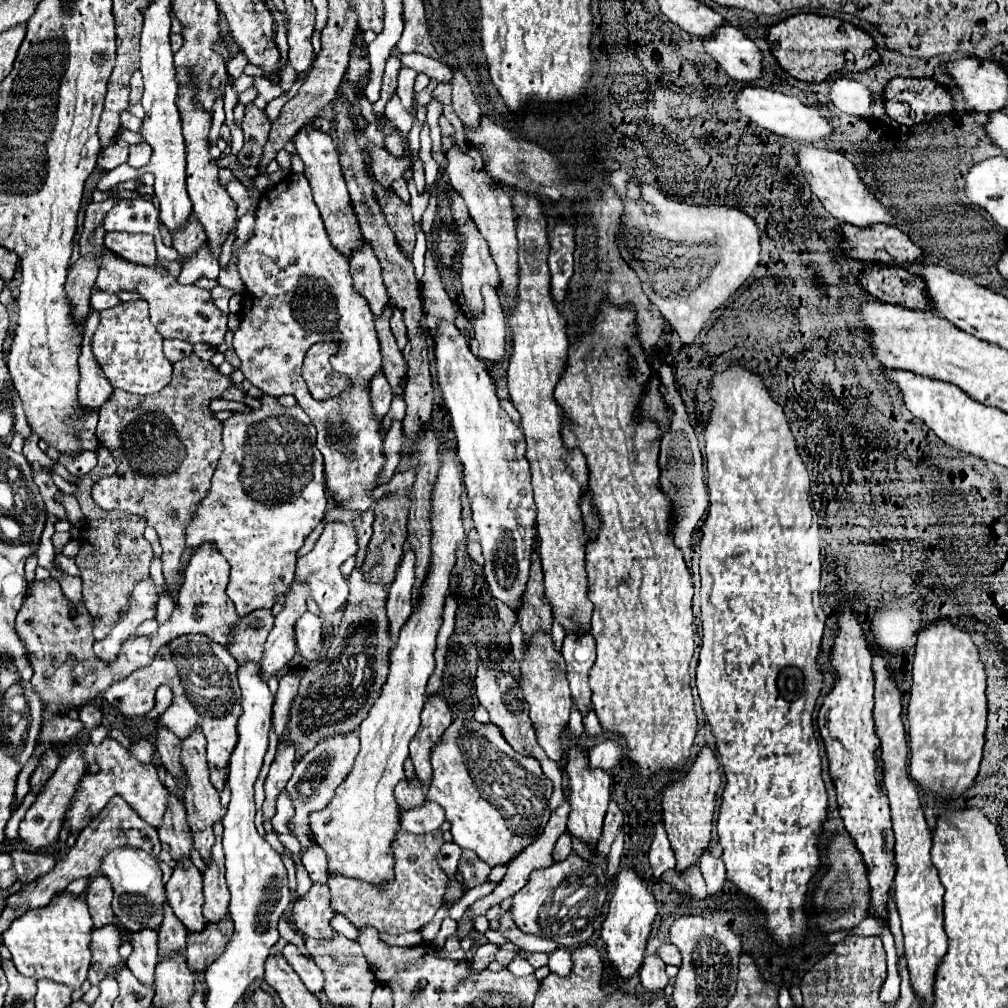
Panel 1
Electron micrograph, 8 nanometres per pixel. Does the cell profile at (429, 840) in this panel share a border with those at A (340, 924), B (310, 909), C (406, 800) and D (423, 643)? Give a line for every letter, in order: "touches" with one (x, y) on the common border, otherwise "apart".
A: touches (346, 917)
B: touches (330, 898)
C: apart
D: touches (368, 881)

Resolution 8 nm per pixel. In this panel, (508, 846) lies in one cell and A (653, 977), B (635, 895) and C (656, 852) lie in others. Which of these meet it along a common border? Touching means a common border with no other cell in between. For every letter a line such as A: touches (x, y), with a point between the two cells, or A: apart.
A: apart
B: apart
C: apart

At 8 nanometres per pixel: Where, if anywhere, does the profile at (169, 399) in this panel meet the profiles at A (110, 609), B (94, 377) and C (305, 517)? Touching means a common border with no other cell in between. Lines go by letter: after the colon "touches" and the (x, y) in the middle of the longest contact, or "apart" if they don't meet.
A: touches (109, 476)
B: touches (106, 399)
C: touches (204, 497)

